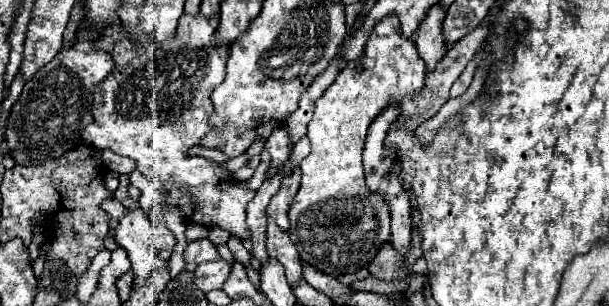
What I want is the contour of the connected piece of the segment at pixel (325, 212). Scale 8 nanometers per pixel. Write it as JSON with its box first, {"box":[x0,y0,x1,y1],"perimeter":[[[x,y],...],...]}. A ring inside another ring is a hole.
{"box":[289,16,425,278],"perimeter":[[[385,16],[373,30],[367,48],[363,50],[361,70],[357,64],[347,64],[337,76],[337,80],[325,90],[325,94],[315,102],[315,114],[309,122],[307,136],[311,138],[311,154],[299,164],[301,166],[301,188],[289,210],[289,238],[297,246],[303,262],[315,266],[317,270],[331,274],[335,278],[345,274],[355,274],[363,270],[379,252],[381,244],[389,240],[389,208],[381,192],[373,192],[365,184],[363,174],[363,144],[369,124],[391,100],[401,100],[411,96],[413,90],[421,90],[425,84],[425,64],[417,56],[413,40],[399,36],[399,18]]]}

